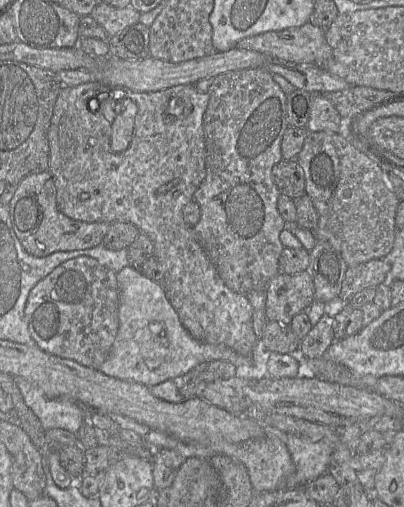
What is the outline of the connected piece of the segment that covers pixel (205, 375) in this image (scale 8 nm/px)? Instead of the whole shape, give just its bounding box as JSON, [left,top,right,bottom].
[178,360,238,400]

